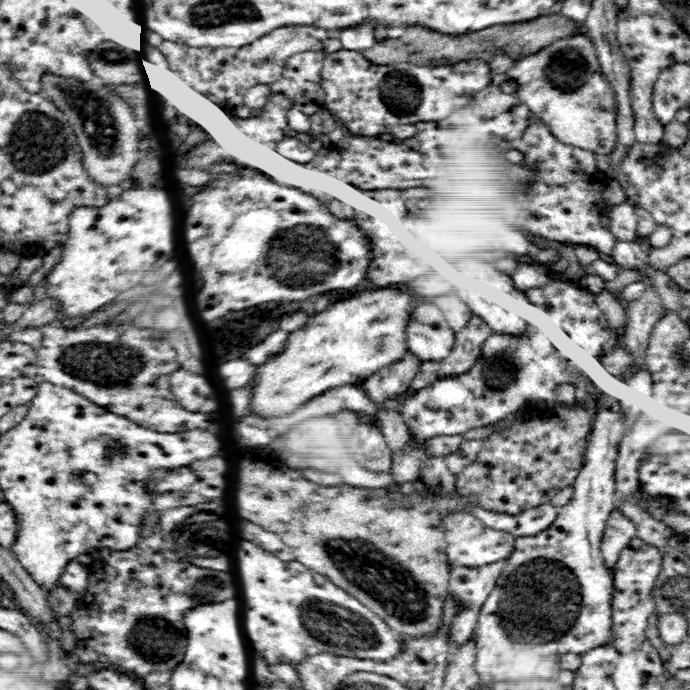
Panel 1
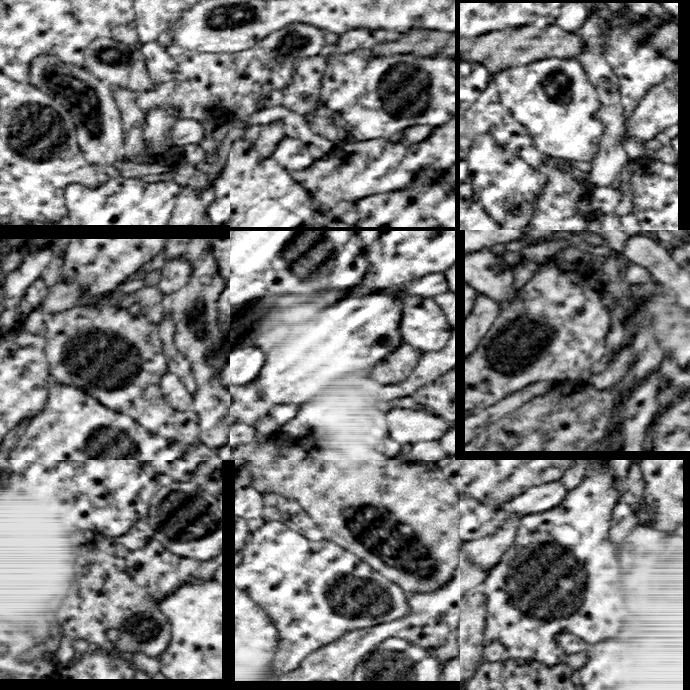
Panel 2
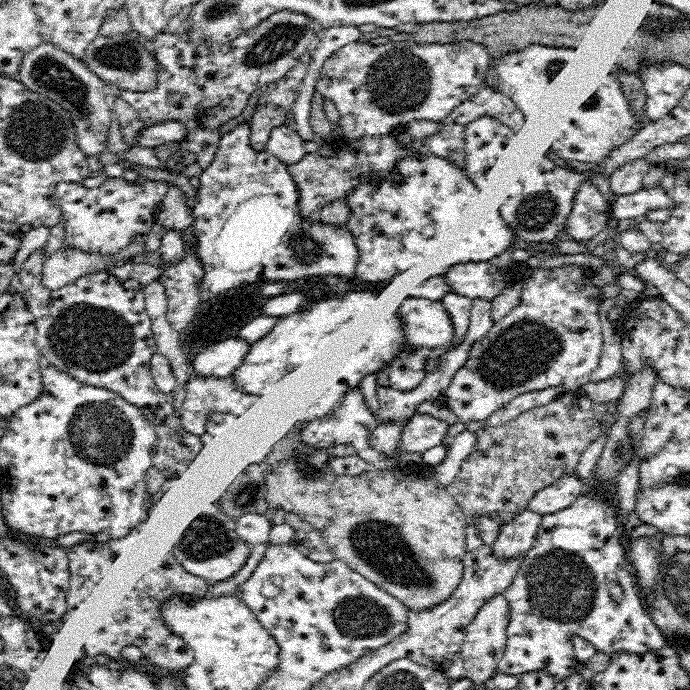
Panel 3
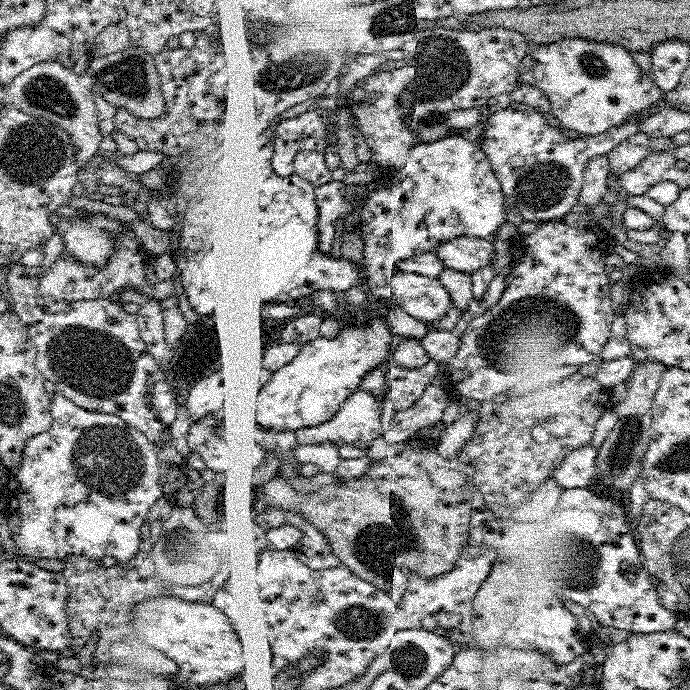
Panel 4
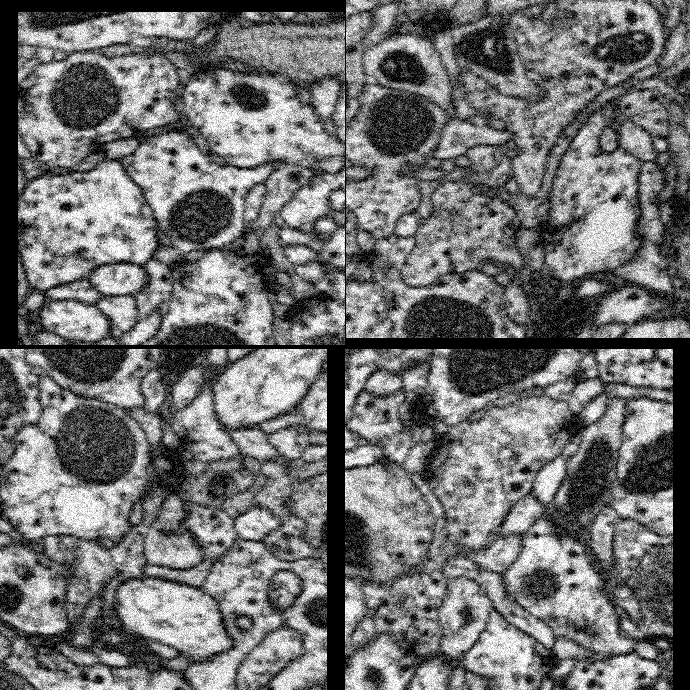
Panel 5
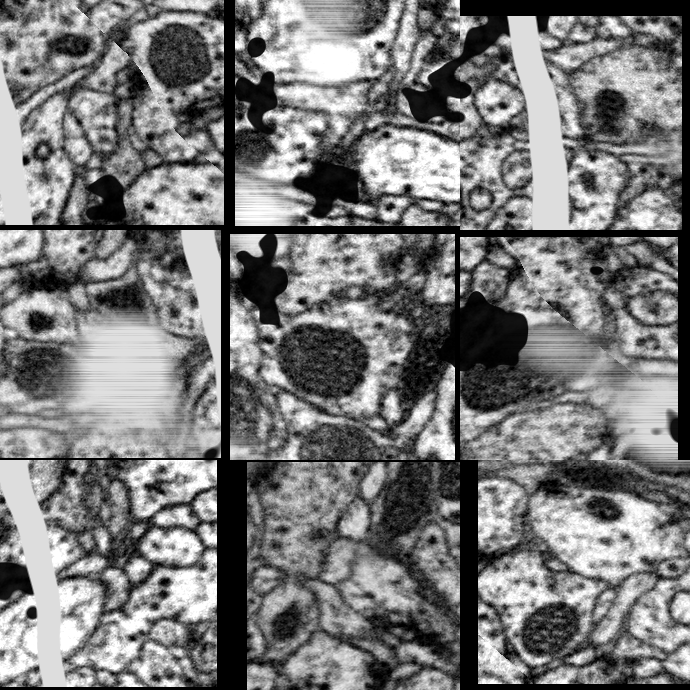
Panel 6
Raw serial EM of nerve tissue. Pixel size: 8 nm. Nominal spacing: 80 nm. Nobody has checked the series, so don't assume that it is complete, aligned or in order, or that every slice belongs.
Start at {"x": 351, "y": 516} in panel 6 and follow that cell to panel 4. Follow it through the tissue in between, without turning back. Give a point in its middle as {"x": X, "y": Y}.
{"x": 543, "y": 504}

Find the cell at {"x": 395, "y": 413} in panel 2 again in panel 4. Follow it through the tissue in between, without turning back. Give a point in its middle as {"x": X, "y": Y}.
{"x": 428, "y": 411}

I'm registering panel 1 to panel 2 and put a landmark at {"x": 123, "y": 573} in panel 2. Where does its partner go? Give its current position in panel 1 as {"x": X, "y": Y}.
{"x": 137, "y": 585}

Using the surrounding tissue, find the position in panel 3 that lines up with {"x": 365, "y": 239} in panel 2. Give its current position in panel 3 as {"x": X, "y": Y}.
{"x": 364, "y": 232}

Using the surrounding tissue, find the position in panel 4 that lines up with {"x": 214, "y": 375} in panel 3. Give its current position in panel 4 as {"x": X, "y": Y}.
{"x": 215, "y": 405}

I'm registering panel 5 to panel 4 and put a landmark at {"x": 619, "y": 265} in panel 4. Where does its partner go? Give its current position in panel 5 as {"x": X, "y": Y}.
{"x": 280, "y": 295}

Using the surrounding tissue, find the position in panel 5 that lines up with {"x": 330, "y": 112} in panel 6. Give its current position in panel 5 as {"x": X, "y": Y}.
{"x": 82, "y": 559}

